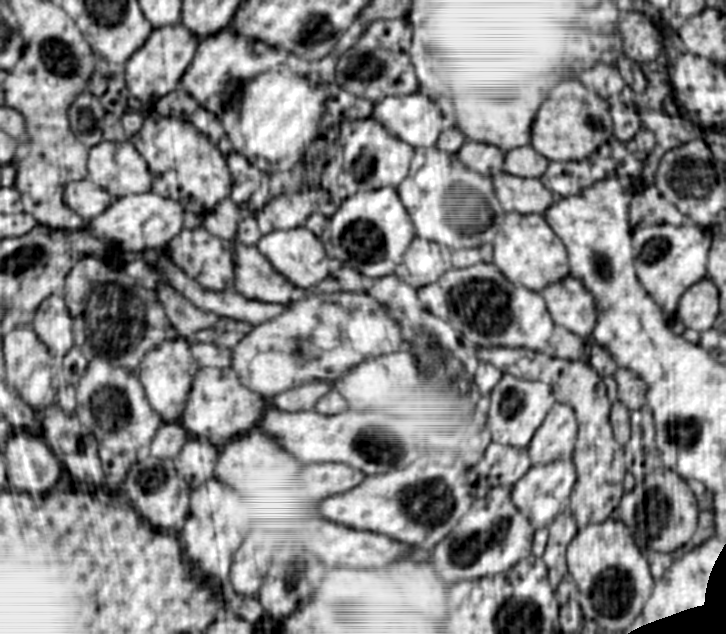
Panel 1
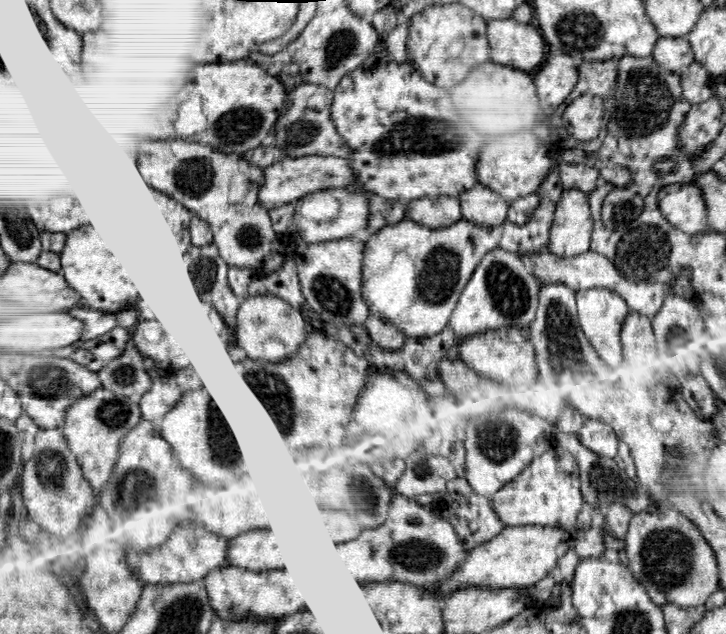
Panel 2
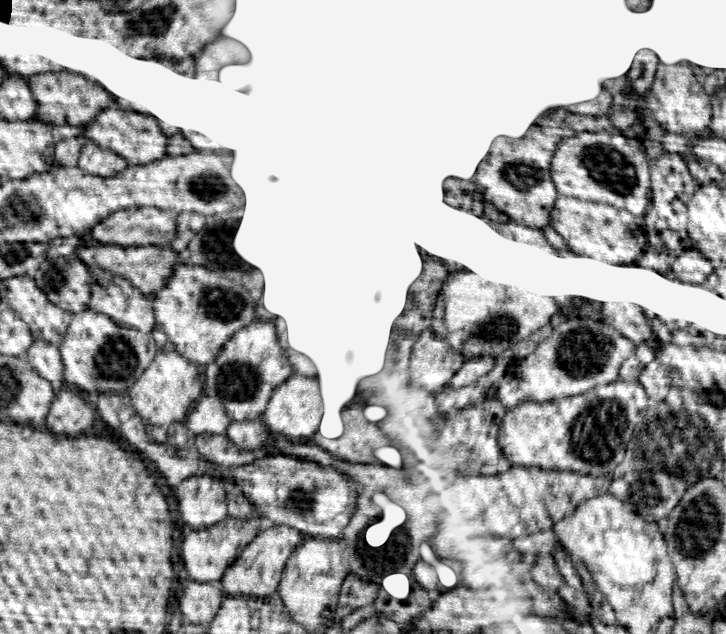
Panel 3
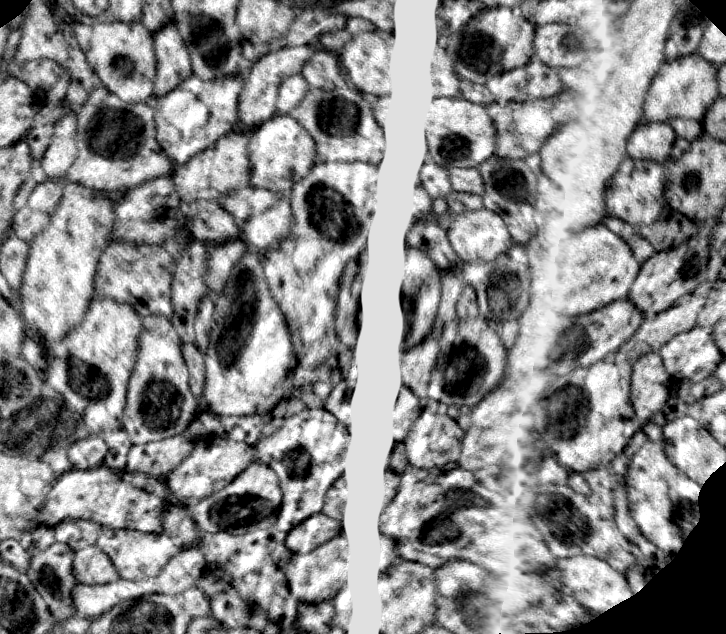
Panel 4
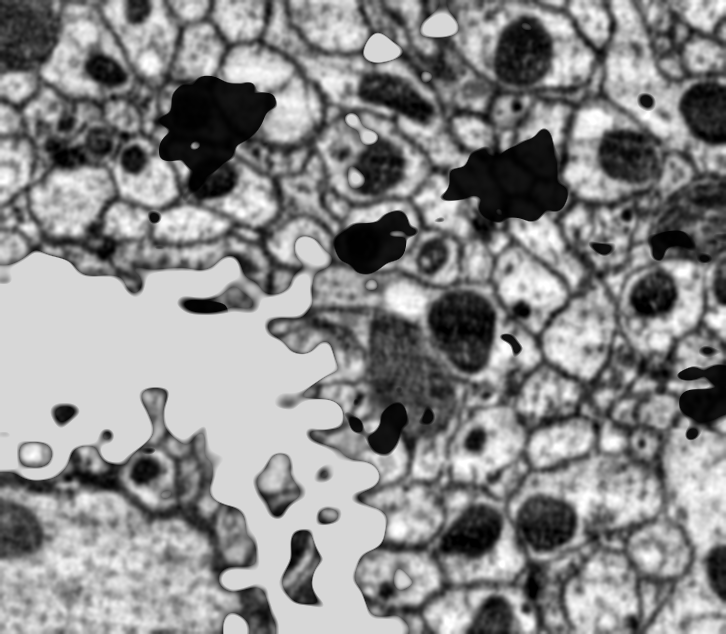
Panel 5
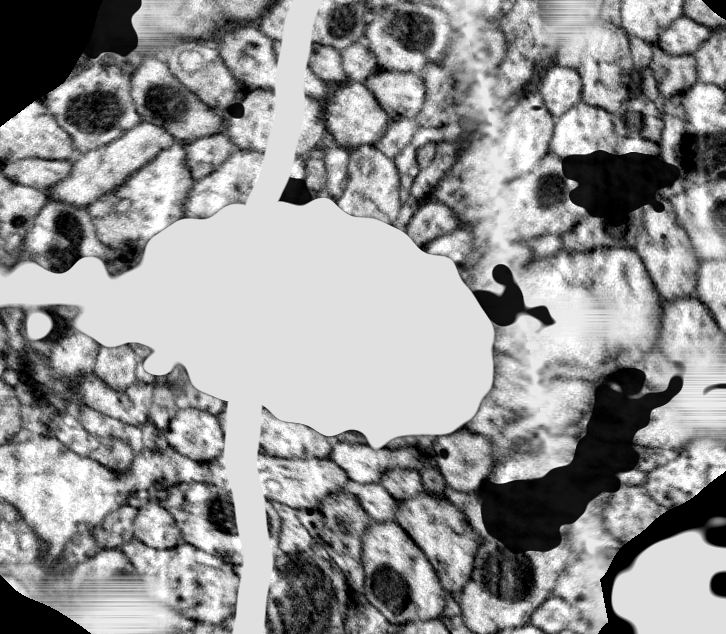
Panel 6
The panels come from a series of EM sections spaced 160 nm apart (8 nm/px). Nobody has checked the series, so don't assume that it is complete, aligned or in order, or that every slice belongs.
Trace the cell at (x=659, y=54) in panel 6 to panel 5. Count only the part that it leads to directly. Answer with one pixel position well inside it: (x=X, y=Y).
(x=48, y=119)

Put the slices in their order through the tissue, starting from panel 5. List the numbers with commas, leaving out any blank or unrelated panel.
5, 6, 1, 2, 4, 3

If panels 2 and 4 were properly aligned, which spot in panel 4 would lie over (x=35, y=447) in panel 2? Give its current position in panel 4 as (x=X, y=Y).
(x=460, y=86)

